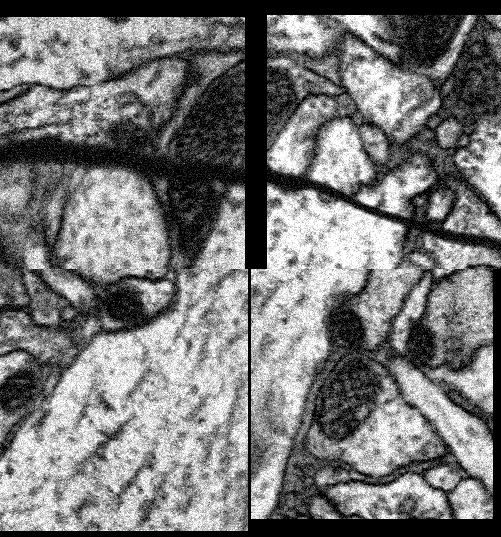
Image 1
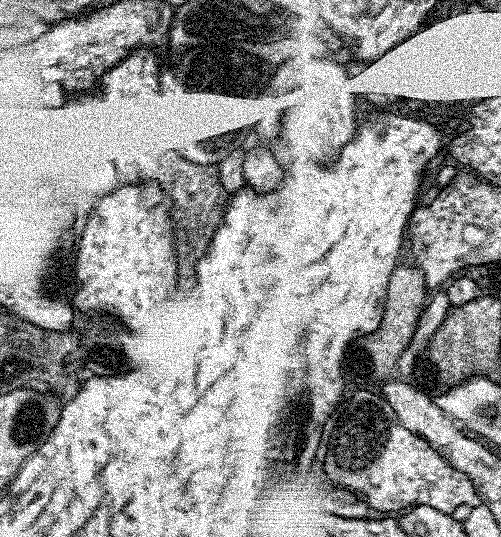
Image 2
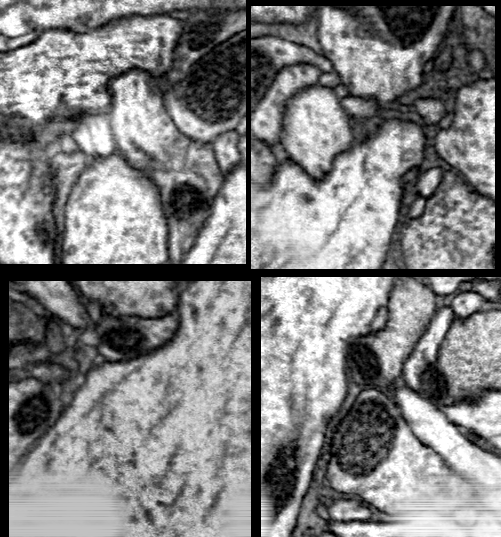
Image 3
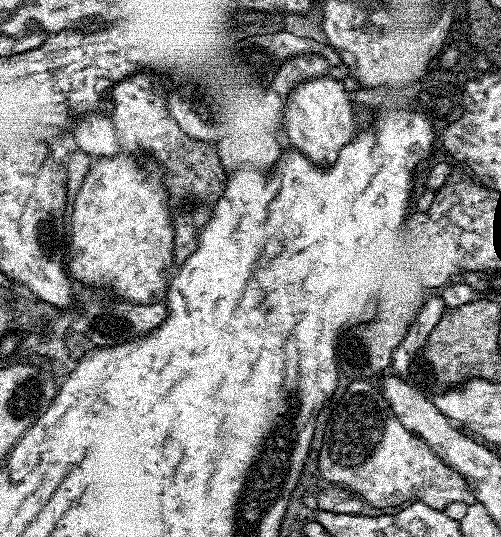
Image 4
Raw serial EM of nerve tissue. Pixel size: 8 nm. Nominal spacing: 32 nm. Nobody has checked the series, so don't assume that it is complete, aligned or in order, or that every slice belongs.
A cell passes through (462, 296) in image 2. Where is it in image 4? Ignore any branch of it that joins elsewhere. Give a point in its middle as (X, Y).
(458, 295)

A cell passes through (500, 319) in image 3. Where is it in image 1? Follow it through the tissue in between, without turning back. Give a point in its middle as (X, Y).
(463, 313)

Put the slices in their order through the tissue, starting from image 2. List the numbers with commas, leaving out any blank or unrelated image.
2, 4, 3, 1

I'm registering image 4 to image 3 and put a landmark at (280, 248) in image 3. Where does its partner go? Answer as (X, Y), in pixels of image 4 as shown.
(286, 242)

